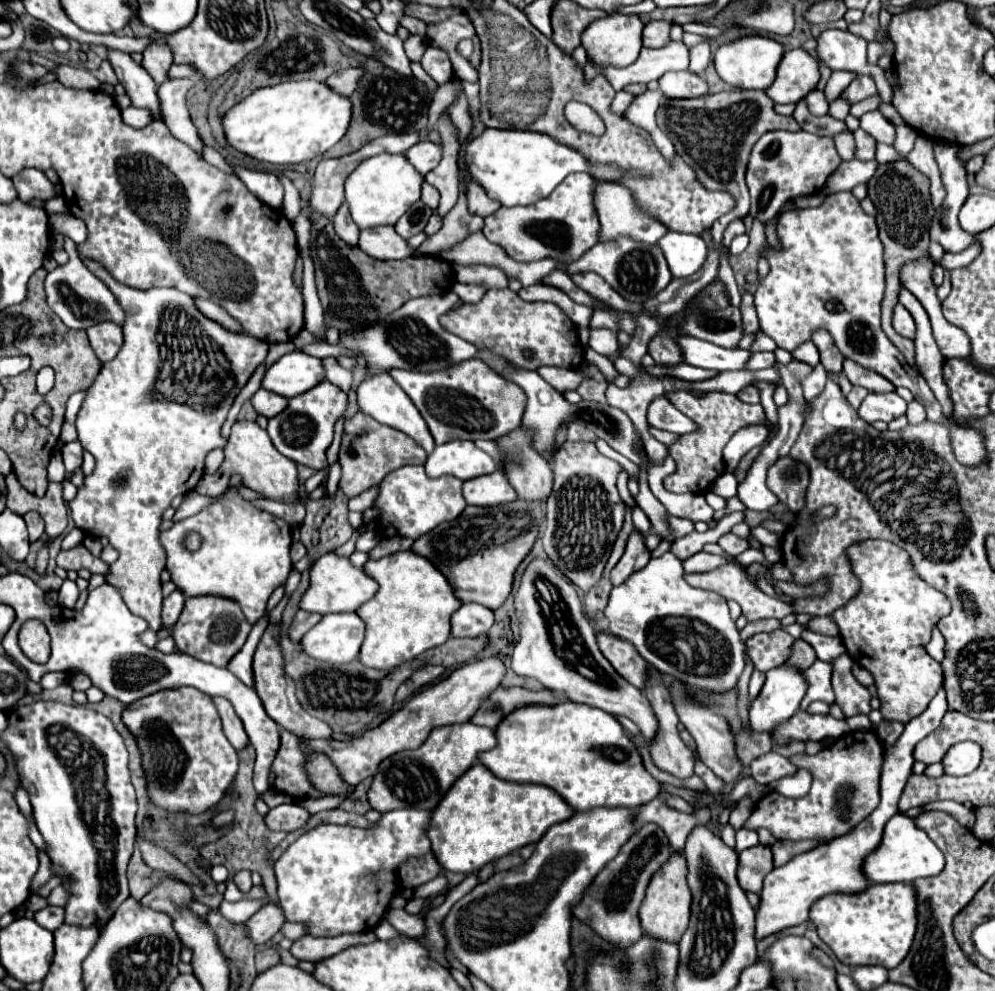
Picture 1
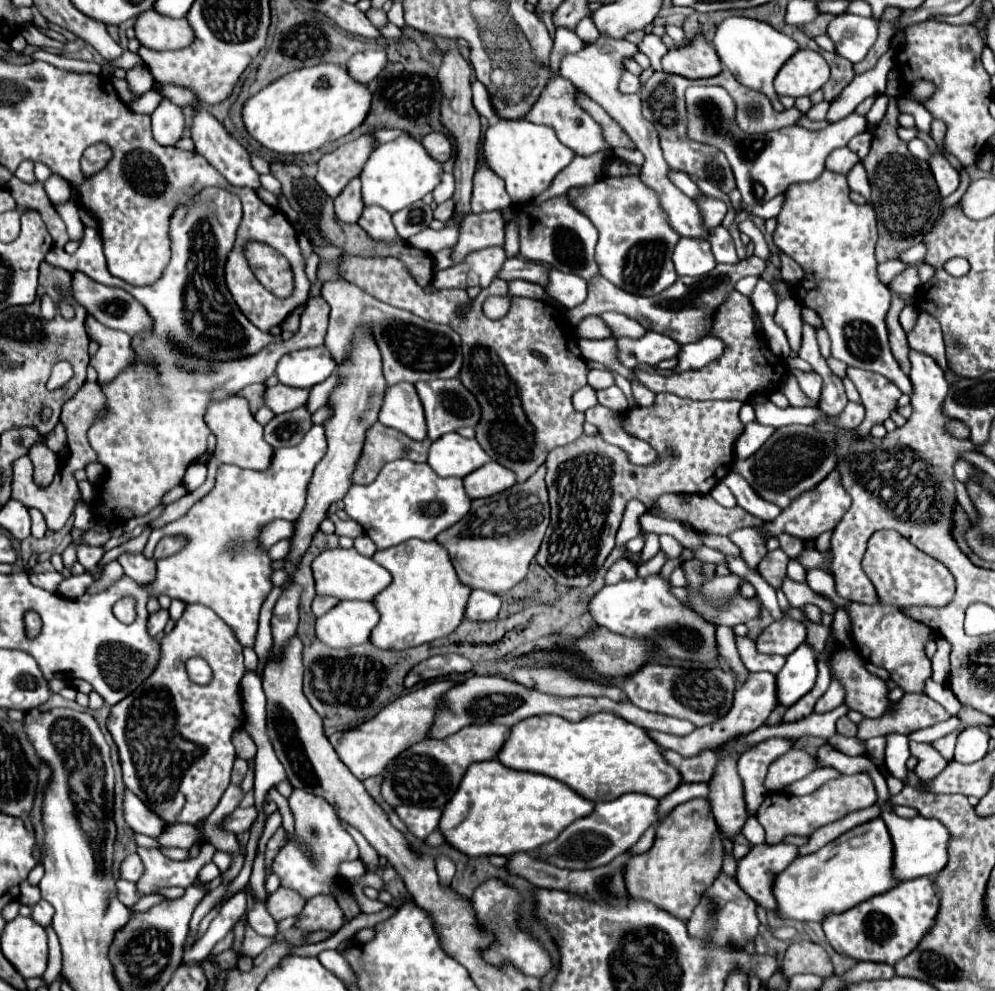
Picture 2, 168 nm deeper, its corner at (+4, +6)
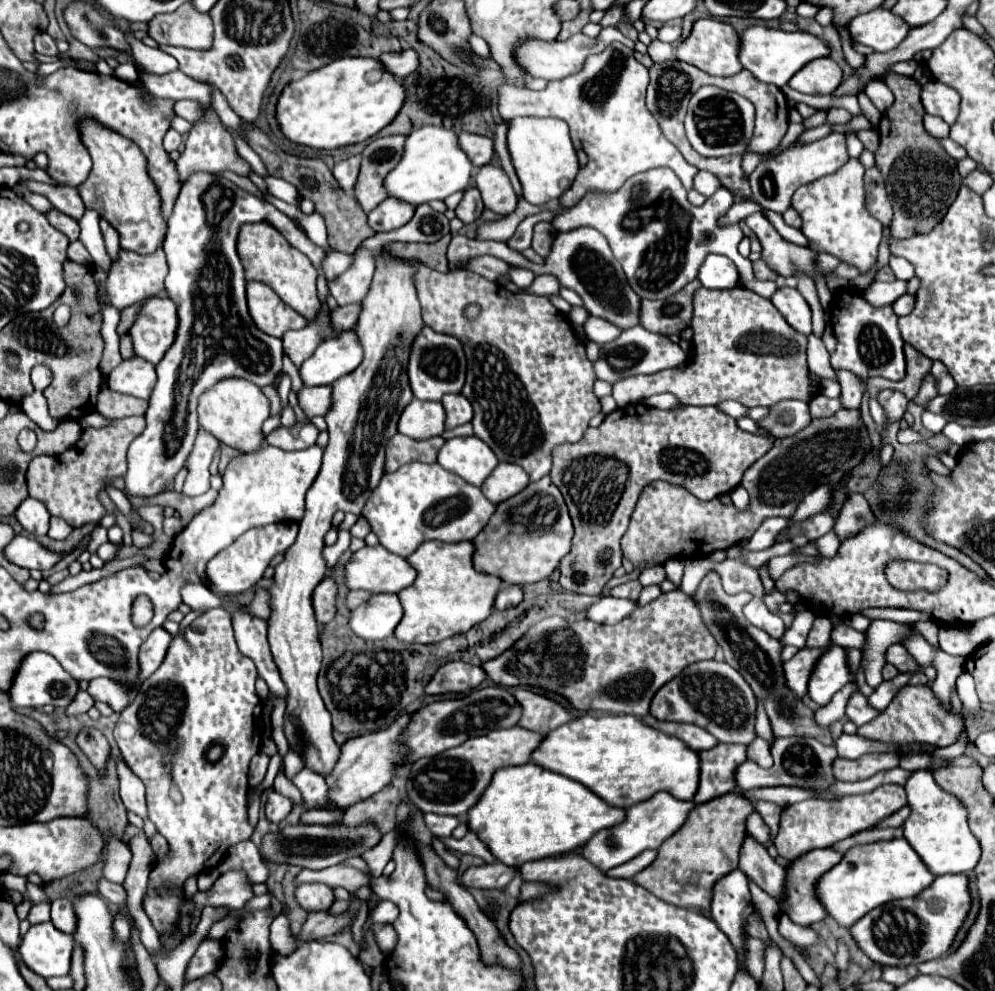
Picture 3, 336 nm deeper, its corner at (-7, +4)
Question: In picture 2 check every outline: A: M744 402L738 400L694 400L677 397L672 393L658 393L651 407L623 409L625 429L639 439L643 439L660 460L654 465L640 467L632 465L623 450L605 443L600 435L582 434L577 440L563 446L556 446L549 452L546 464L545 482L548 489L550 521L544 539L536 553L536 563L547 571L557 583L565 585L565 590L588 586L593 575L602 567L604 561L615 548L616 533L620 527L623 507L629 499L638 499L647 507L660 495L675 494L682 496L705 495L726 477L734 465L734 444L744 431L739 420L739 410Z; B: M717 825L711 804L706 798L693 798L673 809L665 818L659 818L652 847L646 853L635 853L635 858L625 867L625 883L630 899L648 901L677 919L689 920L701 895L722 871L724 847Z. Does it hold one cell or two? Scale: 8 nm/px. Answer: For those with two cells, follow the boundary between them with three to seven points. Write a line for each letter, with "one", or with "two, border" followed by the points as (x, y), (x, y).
A: one
B: one

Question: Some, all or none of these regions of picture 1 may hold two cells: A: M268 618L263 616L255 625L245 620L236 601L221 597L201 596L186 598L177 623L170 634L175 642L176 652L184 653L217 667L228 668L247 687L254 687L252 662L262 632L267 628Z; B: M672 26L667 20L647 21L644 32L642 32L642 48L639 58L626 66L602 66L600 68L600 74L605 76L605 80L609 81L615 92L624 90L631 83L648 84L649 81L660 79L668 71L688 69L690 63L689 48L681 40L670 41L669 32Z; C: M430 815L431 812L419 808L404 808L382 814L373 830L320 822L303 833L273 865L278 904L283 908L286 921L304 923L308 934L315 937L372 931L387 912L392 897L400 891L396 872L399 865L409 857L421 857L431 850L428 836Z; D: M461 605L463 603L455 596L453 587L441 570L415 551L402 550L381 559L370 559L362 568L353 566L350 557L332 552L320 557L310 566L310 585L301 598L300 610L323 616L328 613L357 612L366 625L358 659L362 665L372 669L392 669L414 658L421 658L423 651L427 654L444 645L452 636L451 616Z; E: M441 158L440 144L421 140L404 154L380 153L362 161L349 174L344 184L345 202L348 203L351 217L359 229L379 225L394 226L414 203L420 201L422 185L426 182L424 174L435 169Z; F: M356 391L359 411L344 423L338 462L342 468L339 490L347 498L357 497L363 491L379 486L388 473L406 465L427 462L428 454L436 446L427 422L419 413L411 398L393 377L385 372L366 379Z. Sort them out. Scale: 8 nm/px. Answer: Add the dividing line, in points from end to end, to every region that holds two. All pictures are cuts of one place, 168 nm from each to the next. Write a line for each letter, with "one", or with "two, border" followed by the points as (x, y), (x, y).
A: two, border (252, 626), (245, 642), (228, 662), (228, 667)
B: two, border (670, 42), (657, 47), (642, 47)
C: one
D: two, border (362, 567), (363, 571), (377, 582), (378, 588), (374, 595), (355, 611)
E: two, border (404, 153), (407, 159), (423, 174)
F: two, border (359, 410), (369, 414), (385, 425), (404, 432), (427, 454)

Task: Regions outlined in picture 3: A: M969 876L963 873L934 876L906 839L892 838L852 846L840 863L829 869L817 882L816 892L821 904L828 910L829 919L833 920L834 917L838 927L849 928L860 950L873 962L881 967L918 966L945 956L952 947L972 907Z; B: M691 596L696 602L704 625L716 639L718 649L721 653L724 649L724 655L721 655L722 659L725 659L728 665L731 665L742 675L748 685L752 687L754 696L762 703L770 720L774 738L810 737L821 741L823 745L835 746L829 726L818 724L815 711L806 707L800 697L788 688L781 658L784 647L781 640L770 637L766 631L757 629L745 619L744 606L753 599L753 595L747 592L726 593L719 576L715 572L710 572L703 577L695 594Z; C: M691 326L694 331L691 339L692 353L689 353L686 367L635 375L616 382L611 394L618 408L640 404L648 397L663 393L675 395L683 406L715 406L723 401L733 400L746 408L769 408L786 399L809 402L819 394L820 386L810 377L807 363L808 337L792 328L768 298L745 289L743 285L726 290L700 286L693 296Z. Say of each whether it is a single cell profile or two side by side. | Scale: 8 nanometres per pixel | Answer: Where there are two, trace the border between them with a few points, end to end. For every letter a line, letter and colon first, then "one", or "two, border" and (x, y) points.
A: two, border (935, 876), (933, 881), (920, 892), (909, 897), (890, 900), (875, 906), (849, 928)
B: one
C: one

